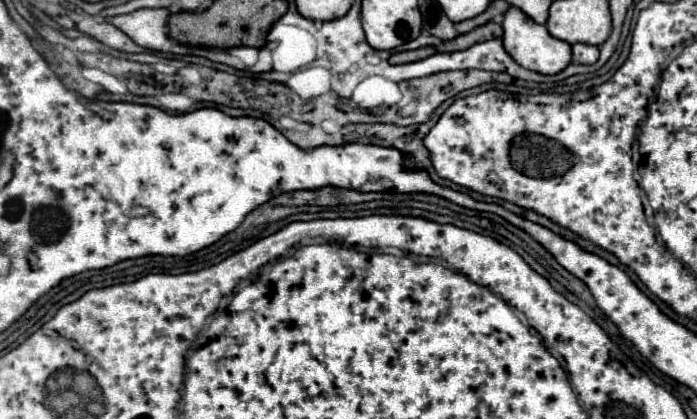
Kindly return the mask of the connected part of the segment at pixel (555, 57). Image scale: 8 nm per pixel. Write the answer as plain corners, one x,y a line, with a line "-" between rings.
509,7
509,11
505,13
503,31
505,31
503,45
505,45
507,53
525,69
531,69
531,71
537,71
543,75
557,75
571,63
571,45
567,41
561,41
561,39
555,39
553,35
549,35
545,25
535,23
531,17
521,13
521,9
517,9
517,7

